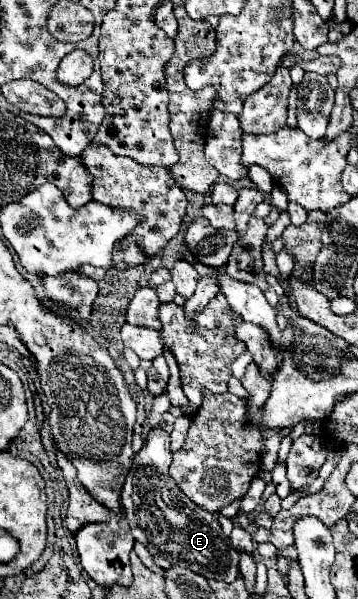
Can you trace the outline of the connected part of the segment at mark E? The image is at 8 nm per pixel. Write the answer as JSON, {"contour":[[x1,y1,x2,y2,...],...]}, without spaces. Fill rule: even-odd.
{"contour":[[153,427,135,455,131,471,121,491,121,505,135,541,143,543,151,555,161,555,169,563,187,567,203,577,215,577,231,583,239,573,239,553,231,545,229,537,221,531,215,513,197,507,169,477,171,447,169,433,161,427],[167,495,169,503,167,503],[221,575,221,577,219,577]]}

